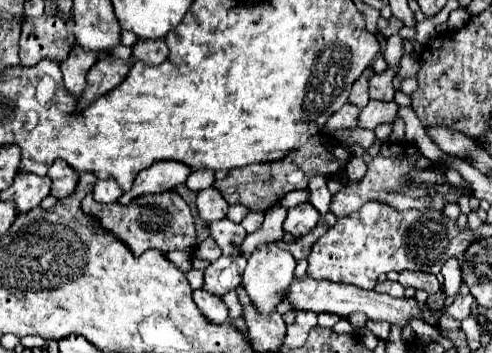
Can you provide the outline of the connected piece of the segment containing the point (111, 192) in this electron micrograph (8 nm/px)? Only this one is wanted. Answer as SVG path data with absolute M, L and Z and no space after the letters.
M108 178L108 180L98 180L94 184L94 190L92 190L92 196L96 202L116 202L120 196L122 196L122 188L116 184L114 178Z

